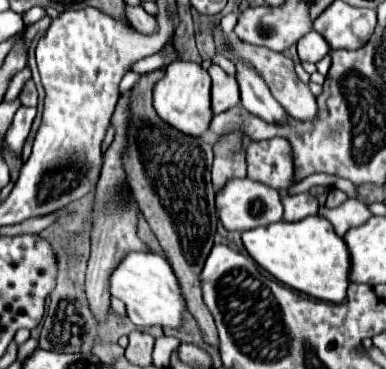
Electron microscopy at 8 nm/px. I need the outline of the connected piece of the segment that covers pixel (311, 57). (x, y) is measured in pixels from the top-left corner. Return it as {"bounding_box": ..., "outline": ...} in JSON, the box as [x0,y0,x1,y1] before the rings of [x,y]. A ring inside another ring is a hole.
{"bounding_box":[298,29,330,63],"outline":[[[314,29],[298,41],[298,57],[300,57],[300,61],[318,63],[318,61],[320,61],[322,57],[326,57],[328,53],[330,53],[330,45],[328,45],[326,39],[322,39],[322,35],[318,35],[318,31],[314,31]]]}

